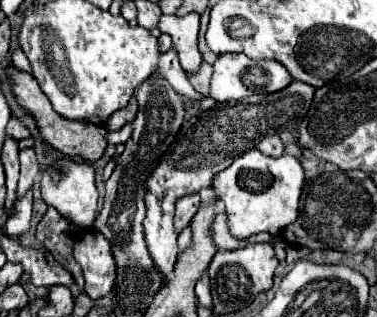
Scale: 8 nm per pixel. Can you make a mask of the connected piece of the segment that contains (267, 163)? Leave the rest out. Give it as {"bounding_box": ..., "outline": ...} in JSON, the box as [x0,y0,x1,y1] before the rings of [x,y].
{"bounding_box":[212,148,304,240],"outline":[[[252,148],[238,156],[226,170],[212,180],[214,198],[224,202],[228,230],[234,238],[244,240],[258,232],[278,236],[298,216],[298,202],[304,186],[304,168],[294,156],[270,158]]]}

